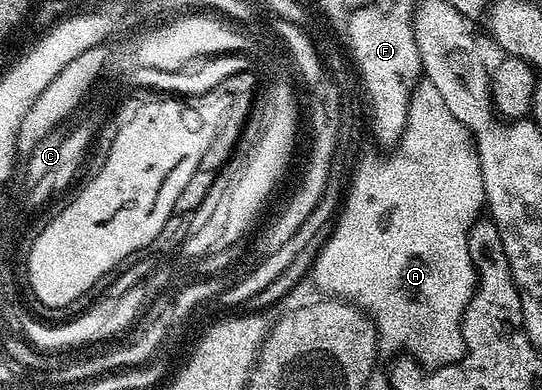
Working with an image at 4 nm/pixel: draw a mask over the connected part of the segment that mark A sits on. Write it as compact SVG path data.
M422 80L418 82L417 89L414 90L409 101L407 125L405 125L403 136L397 141L396 146L392 147L391 152L386 154L389 155L382 162L373 162L370 166L363 167L358 172L353 187L350 190L348 187L343 198L343 205L339 210L339 217L332 227L333 234L331 230L320 252L317 253L317 259L313 262L311 282L313 278L314 284L325 293L322 295L344 300L356 306L358 310L365 311L377 328L377 336L382 347L390 346L391 349L397 350L393 352L408 352L425 368L449 366L453 362L458 362L465 354L461 317L465 315L467 304L477 288L477 268L473 264L473 258L469 255L469 233L486 209L483 172L479 164L477 147L469 131L465 129L465 125L455 116L451 116L447 104L443 104L443 96L439 96L439 91L435 89L435 84Z

